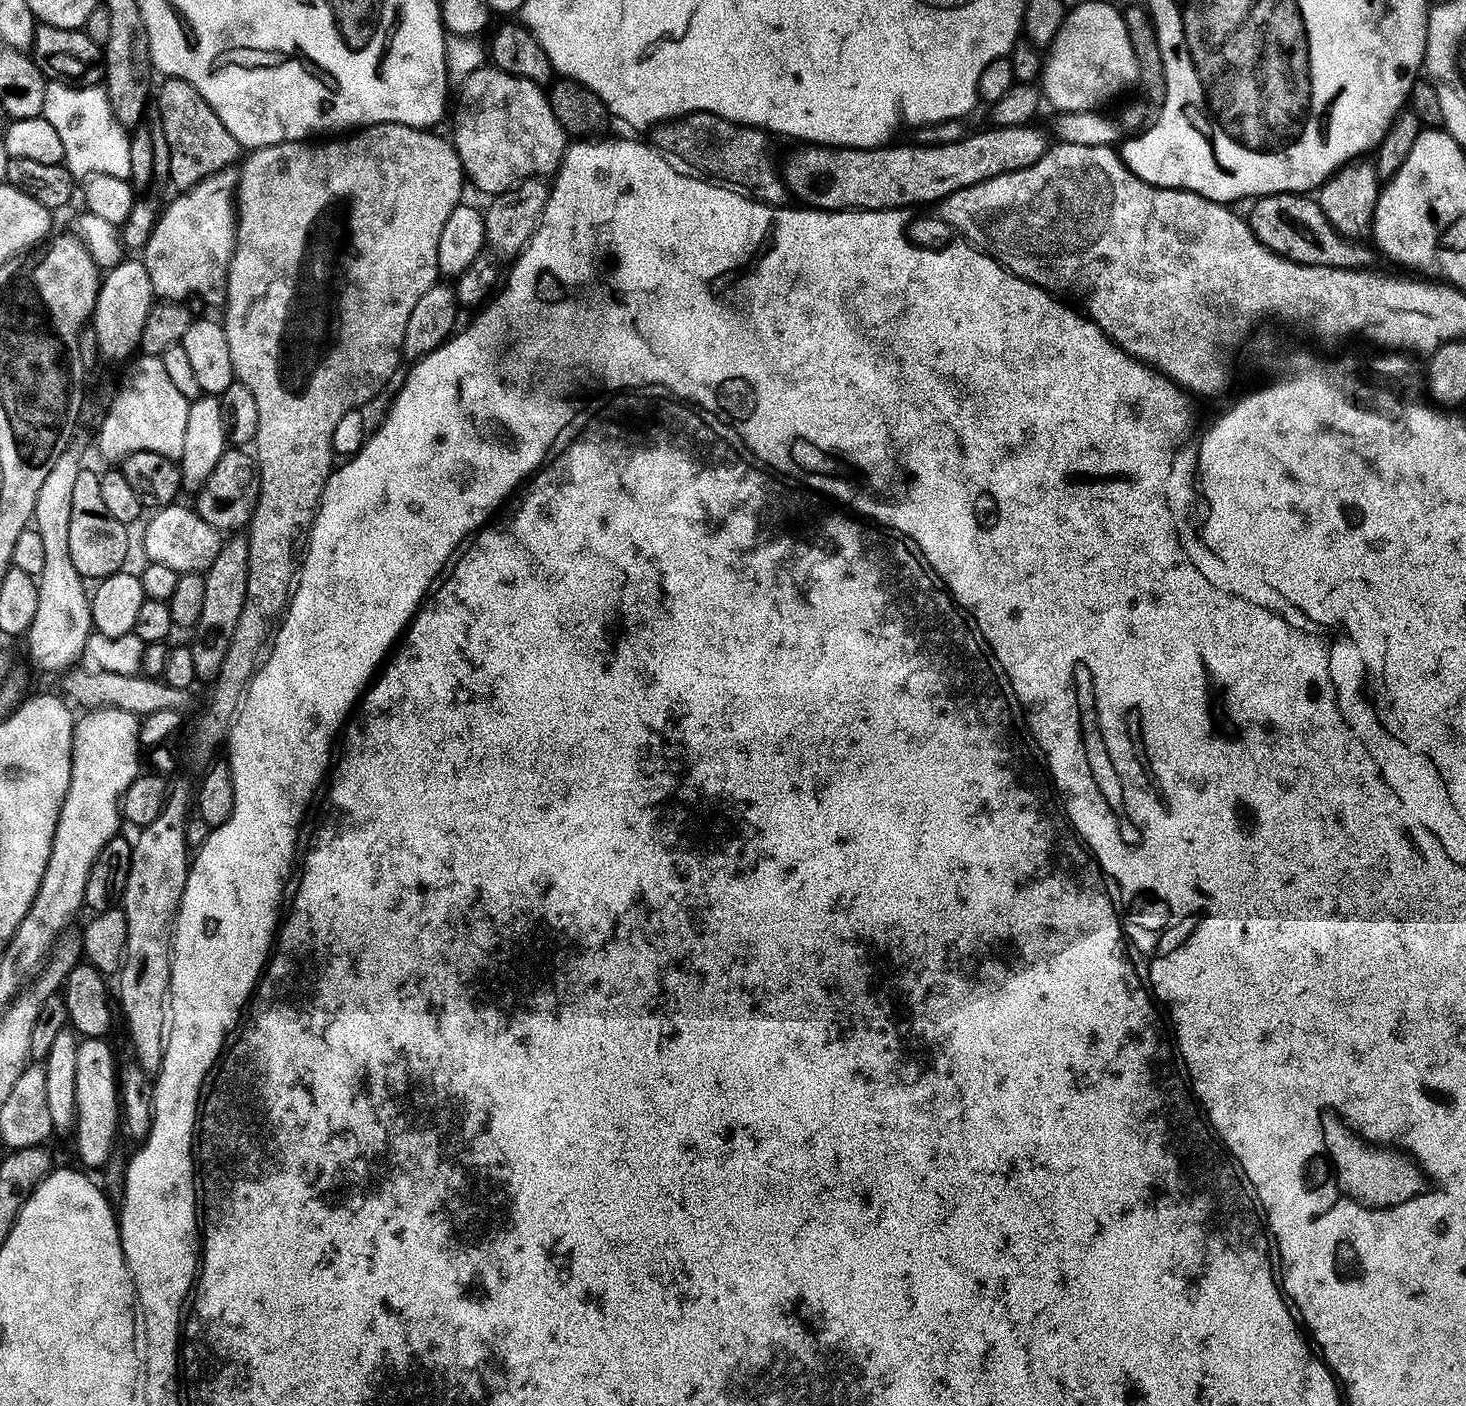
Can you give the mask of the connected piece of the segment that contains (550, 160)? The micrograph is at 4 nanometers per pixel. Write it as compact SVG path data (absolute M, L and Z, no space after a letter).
M481 66L459 81L460 97L455 97L452 116L452 133L450 139L456 148L458 158L464 167L464 175L480 192L499 194L514 187L519 180L528 176L541 178L555 173L560 167L560 160L570 140L564 127L554 118L554 110L550 110L547 91L541 85L530 82L526 78L518 78L514 74L504 72L495 66Z

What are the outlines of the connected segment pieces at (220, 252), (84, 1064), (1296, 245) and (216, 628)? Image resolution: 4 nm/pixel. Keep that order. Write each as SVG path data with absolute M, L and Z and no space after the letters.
M235 167L224 168L221 172L215 172L210 178L206 178L202 182L195 184L193 188L181 191L180 196L176 196L169 202L165 208L159 213L156 224L152 228L148 240L142 247L142 263L146 266L146 274L150 274L150 286L153 293L161 301L179 301L184 302L189 298L199 298L204 301L205 305L216 306L223 305L224 302L224 283L228 281L228 263L232 257L232 252L236 249L236 182L238 179L238 172Z
M81 1039L78 1043L78 1066L76 1067L76 1122L74 1125L74 1137L76 1136L76 1156L85 1164L83 1167L88 1168L100 1168L103 1169L107 1165L108 1161L113 1159L114 1152L112 1147L116 1144L116 1132L118 1136L118 1129L122 1124L122 1117L120 1115L120 1093L118 1091L118 1064L116 1068L116 1060L112 1057L112 1048L108 1045L107 1039Z
M1275 192L1269 196L1253 199L1251 204L1252 213L1247 213L1246 216L1250 230L1256 235L1258 242L1262 242L1262 246L1274 250L1274 254L1310 266L1367 269L1371 265L1368 263L1372 260L1373 249L1371 247L1368 249L1367 243L1353 242L1347 240L1342 234L1338 234L1338 230L1334 230L1334 226L1330 226L1330 222L1326 222L1326 214L1322 214L1322 210L1311 195L1298 192Z
M232 534L221 543L218 558L214 558L207 572L203 573L206 595L202 597L202 618L196 623L194 629L196 641L191 641L190 644L194 654L194 674L197 681L215 680L222 666L222 658L226 658L226 650L234 634L234 625L238 623L238 614L242 614L242 602L246 602L246 574L249 558L247 535Z

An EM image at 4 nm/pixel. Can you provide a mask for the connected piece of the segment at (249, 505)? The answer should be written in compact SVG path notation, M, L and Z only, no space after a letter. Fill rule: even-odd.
M232 446L224 450L222 458L214 466L213 473L195 493L192 506L199 517L217 531L238 532L245 529L252 520L259 497L260 475L255 468L253 455L245 449Z

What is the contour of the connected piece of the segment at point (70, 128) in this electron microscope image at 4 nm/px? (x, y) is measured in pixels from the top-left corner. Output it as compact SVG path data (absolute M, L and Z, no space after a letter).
M48 82L44 85L44 111L45 120L58 130L58 138L62 138L65 168L69 168L73 177L87 178L94 174L110 174L114 178L128 180L130 177L130 139L129 133L116 120L112 112L112 103L108 100L107 91L103 87L77 88L70 84Z

